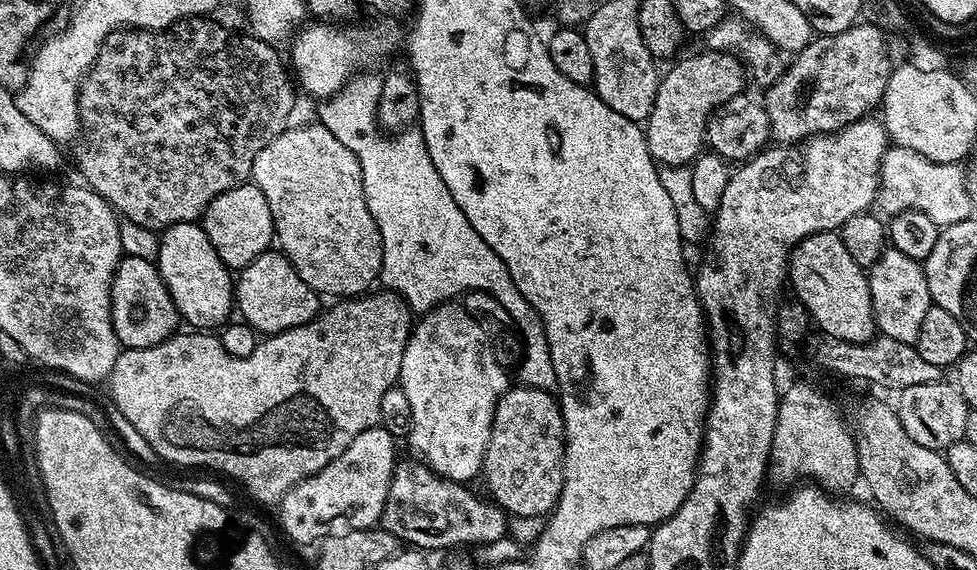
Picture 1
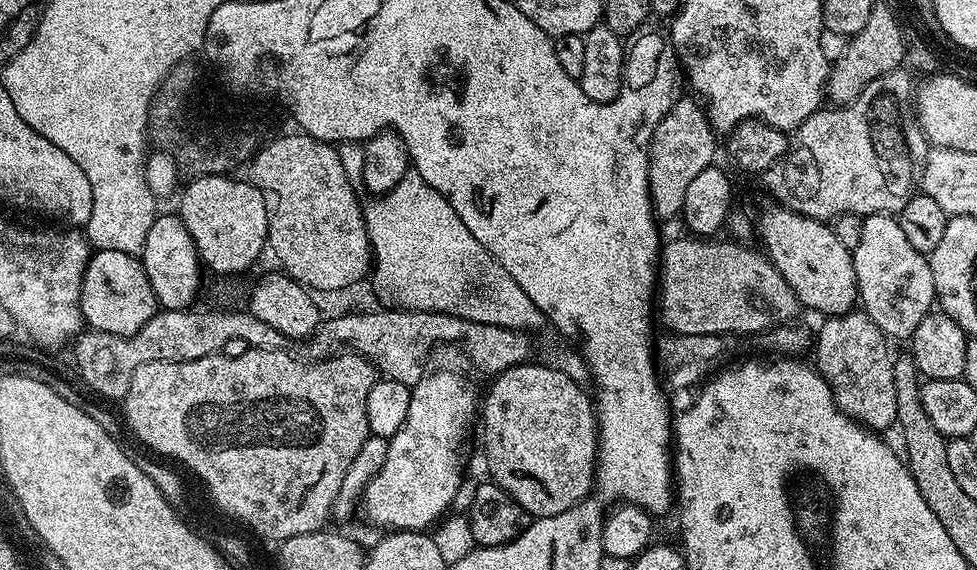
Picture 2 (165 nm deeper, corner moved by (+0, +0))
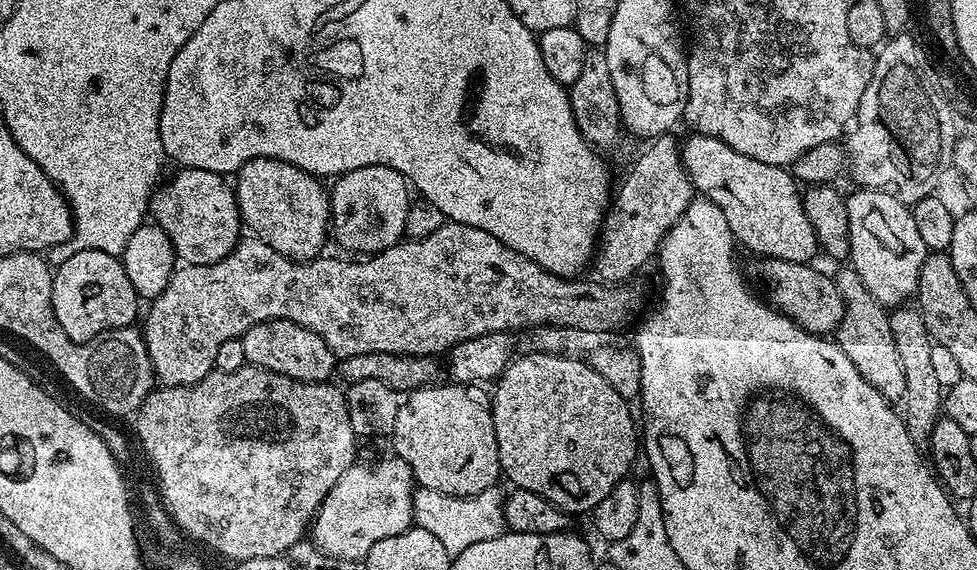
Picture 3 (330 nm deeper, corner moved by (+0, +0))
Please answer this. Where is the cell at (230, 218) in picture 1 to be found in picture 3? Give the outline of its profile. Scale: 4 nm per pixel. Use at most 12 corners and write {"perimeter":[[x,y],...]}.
{"perimeter":[[180,168],[150,197],[184,264],[213,264],[242,239],[233,185]]}

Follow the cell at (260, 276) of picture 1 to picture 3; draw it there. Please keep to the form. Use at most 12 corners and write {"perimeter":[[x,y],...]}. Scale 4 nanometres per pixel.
{"perimeter":[[289,320],[250,326],[248,364],[319,384],[338,357]]}

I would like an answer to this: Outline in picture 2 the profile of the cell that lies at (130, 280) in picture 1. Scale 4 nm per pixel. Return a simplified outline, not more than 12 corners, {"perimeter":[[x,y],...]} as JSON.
{"perimeter":[[89,255],[80,309],[89,329],[129,336],[156,316],[143,263]]}

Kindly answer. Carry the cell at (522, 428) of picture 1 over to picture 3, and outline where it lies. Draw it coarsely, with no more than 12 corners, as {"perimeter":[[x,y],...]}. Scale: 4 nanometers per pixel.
{"perimeter":[[528,350],[491,393],[501,473],[591,513],[641,451],[591,363]]}

